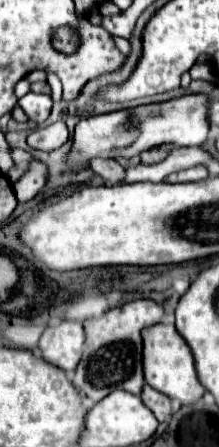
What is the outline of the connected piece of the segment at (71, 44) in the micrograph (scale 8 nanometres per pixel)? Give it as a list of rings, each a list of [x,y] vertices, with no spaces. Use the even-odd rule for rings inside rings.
[[[58,27],[52,35],[52,47],[64,55],[72,55],[80,47],[80,37],[70,27]]]

